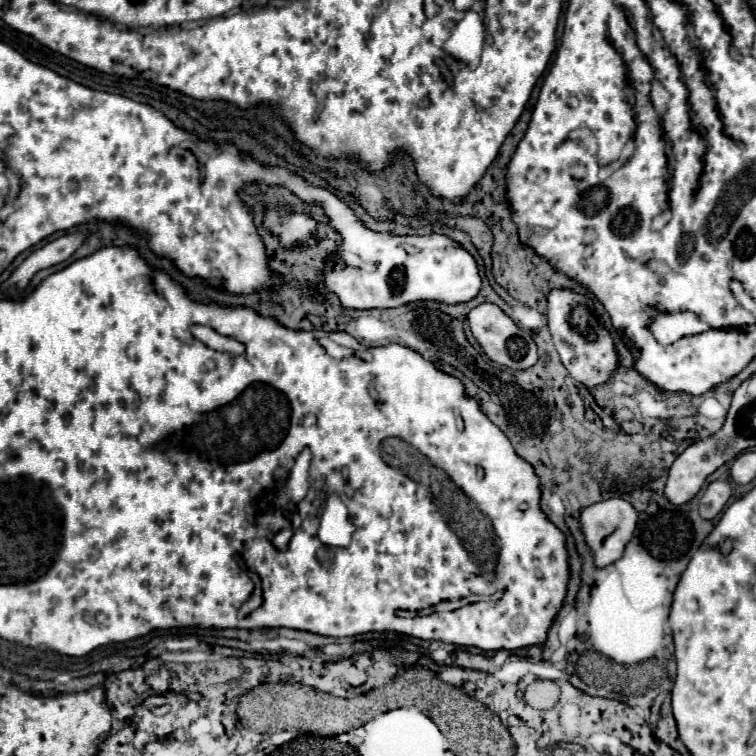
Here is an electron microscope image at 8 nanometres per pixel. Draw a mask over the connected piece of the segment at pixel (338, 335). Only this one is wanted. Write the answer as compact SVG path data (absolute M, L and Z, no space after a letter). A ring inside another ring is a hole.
M332 332L332 338L338 344L342 344L342 346L348 346L348 348L354 348L354 350L362 350L362 346L350 334L346 334L346 332Z

